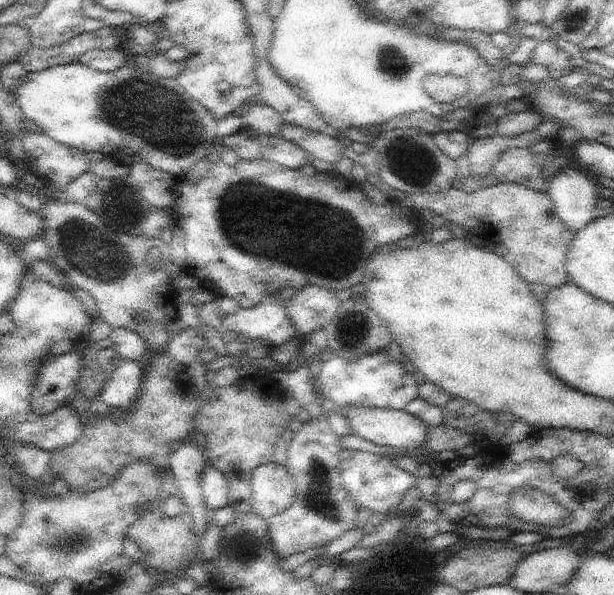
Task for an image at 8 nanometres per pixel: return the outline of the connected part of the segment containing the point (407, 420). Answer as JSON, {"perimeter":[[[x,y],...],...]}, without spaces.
{"perimeter":[[[352,409],[342,415],[354,435],[376,445],[396,449],[416,449],[430,437],[430,427],[408,411],[392,409]]]}

